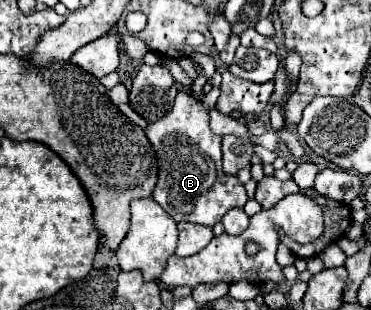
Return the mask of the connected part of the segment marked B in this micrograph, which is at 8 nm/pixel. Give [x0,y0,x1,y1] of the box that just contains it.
[144,90,248,226]

